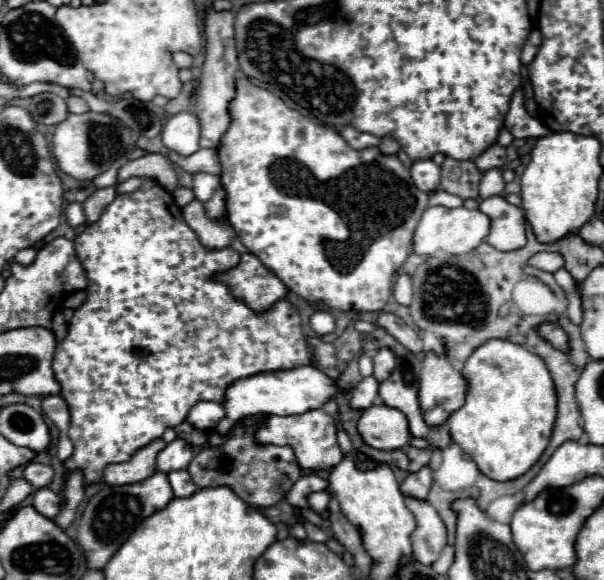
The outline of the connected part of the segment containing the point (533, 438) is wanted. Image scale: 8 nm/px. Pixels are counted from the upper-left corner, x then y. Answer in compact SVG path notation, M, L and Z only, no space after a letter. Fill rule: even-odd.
M487 340L467 358L461 374L467 380L467 400L463 408L453 412L447 420L453 442L469 454L479 470L491 480L505 482L523 476L547 448L557 416L557 394L545 362L525 346L509 340Z

